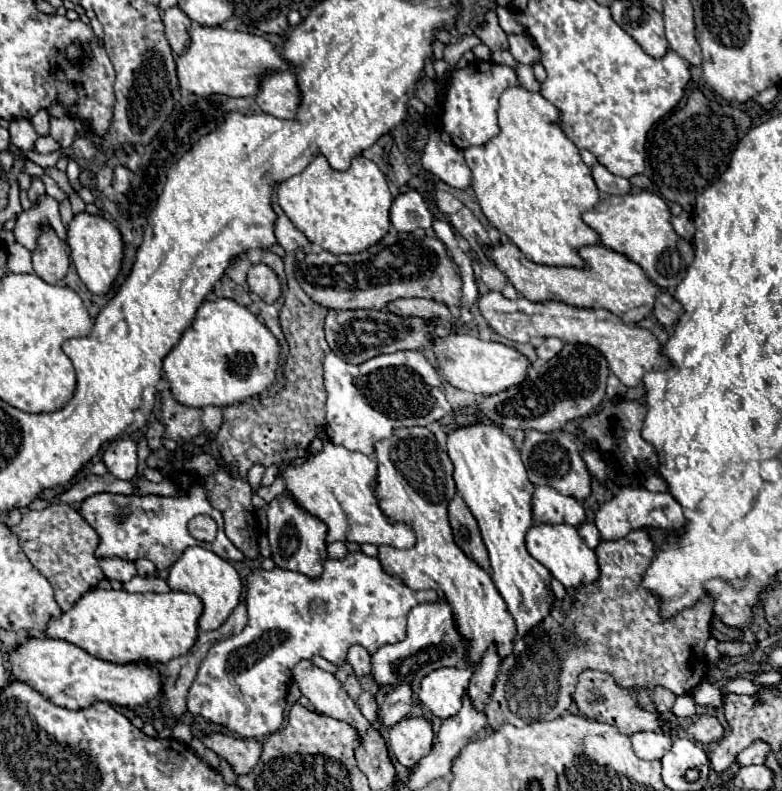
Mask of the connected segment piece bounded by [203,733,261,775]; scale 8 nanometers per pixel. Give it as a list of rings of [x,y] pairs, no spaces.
[[[213,733],[203,737],[203,743],[211,751],[215,751],[221,759],[225,759],[237,775],[249,773],[261,755],[261,743],[255,739],[245,741],[223,733]]]

